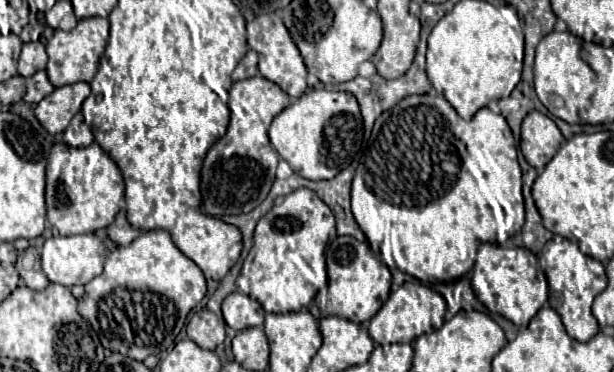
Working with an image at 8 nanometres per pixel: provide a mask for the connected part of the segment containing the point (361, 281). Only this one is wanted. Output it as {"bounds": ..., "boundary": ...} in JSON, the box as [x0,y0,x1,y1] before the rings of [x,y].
{"bounds":[315,236,392,324],"boundary":[[[338,236],[336,240],[332,240],[326,250],[326,272],[328,289],[327,286],[320,289],[315,298],[323,317],[338,316],[350,322],[364,324],[388,300],[392,282],[388,266],[372,254],[368,244],[358,242],[356,238]]]}

